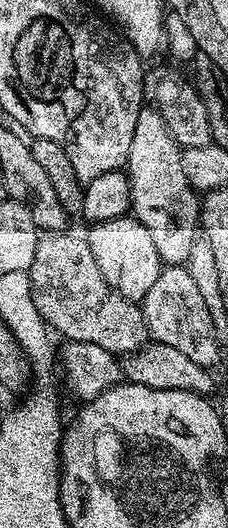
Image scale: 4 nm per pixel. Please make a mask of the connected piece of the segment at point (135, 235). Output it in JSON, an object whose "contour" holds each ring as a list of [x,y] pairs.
{"contour":[[[118,217],[108,221],[92,224],[85,239],[89,243],[89,251],[93,251],[93,259],[97,259],[97,267],[109,283],[113,291],[117,291],[125,299],[136,303],[142,302],[145,295],[149,295],[149,287],[157,283],[157,275],[161,262],[157,255],[157,247],[153,244],[153,237],[149,231],[134,217]]]}

